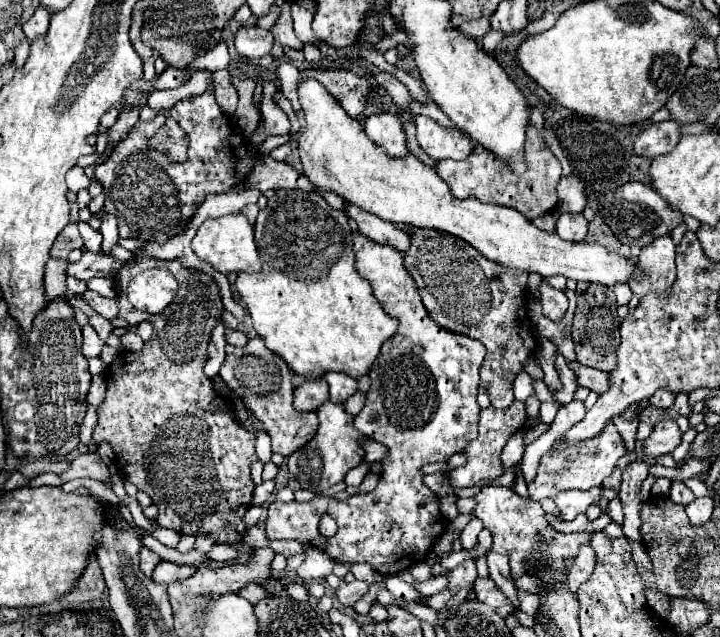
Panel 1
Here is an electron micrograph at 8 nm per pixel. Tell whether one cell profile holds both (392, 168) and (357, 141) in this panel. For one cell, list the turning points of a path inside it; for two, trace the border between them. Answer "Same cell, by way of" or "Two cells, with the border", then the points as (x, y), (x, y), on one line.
Same cell, by way of (375, 156)

